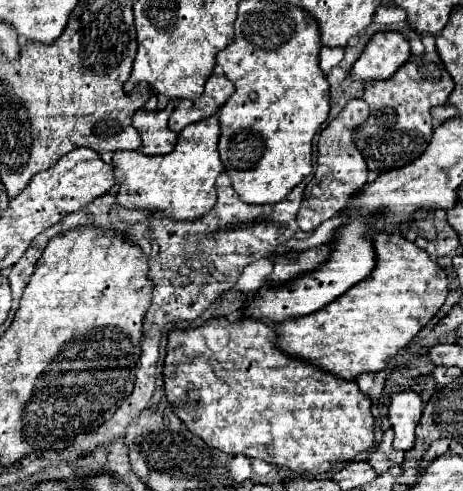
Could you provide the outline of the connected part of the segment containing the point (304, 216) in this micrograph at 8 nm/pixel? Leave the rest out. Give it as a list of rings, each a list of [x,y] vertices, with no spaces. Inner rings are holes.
[[[349,100],[349,104],[339,112],[339,116],[335,120],[331,120],[327,124],[327,128],[321,132],[319,142],[317,142],[317,148],[319,148],[317,170],[305,188],[303,202],[297,212],[297,224],[301,230],[311,232],[325,220],[333,218],[337,212],[341,212],[347,206],[349,198],[359,188],[365,186],[369,170],[367,170],[367,164],[363,162],[363,156],[359,154],[357,146],[353,144],[353,130],[363,120],[367,120],[367,116],[369,116],[369,106],[365,100]]]

